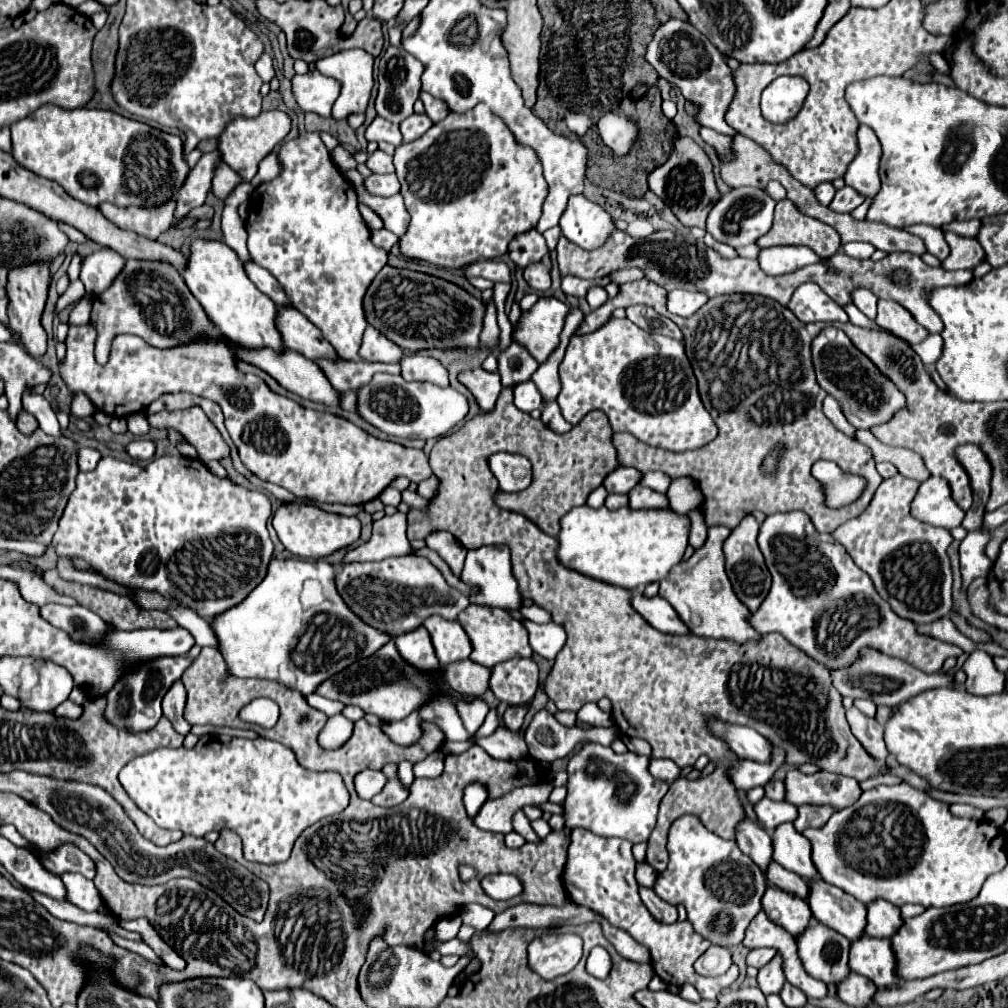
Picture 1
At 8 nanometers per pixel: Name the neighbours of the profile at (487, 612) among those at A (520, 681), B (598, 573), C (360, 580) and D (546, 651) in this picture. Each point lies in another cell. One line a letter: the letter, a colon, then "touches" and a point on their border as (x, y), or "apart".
A: touches (511, 658)
B: apart
C: touches (462, 610)
D: touches (528, 638)

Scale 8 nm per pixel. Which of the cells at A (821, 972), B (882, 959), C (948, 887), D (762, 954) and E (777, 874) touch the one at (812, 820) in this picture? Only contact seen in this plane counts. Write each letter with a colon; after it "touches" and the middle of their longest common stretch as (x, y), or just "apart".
A: apart
B: apart
C: touches (822, 825)
D: apart
E: apart

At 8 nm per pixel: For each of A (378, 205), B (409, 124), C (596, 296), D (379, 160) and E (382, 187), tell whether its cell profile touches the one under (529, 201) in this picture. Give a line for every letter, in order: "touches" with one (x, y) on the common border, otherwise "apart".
A: touches (408, 213)
B: touches (419, 138)
C: apart
D: touches (393, 163)
E: touches (398, 181)

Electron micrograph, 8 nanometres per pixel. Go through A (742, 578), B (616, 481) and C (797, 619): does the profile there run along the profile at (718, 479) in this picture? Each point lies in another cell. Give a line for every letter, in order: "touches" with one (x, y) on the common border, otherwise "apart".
A: touches (741, 518)
B: touches (634, 468)
C: touches (806, 514)

